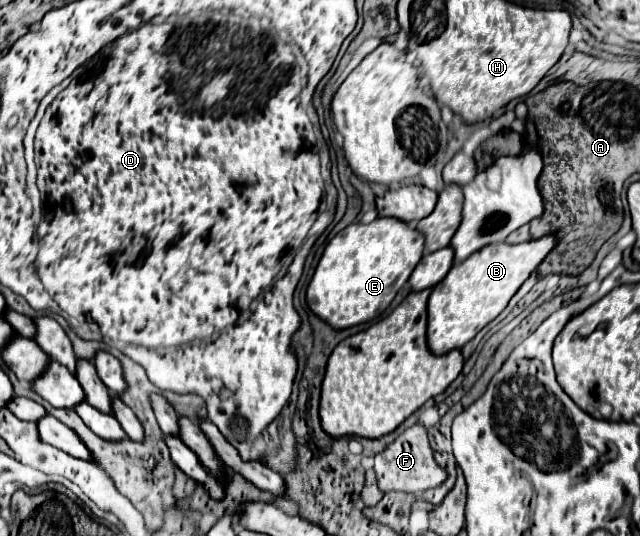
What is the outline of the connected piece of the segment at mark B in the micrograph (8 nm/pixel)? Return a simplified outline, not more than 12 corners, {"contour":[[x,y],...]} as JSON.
{"contour":[[557,234],[489,244],[429,296],[435,354],[493,322]]}

